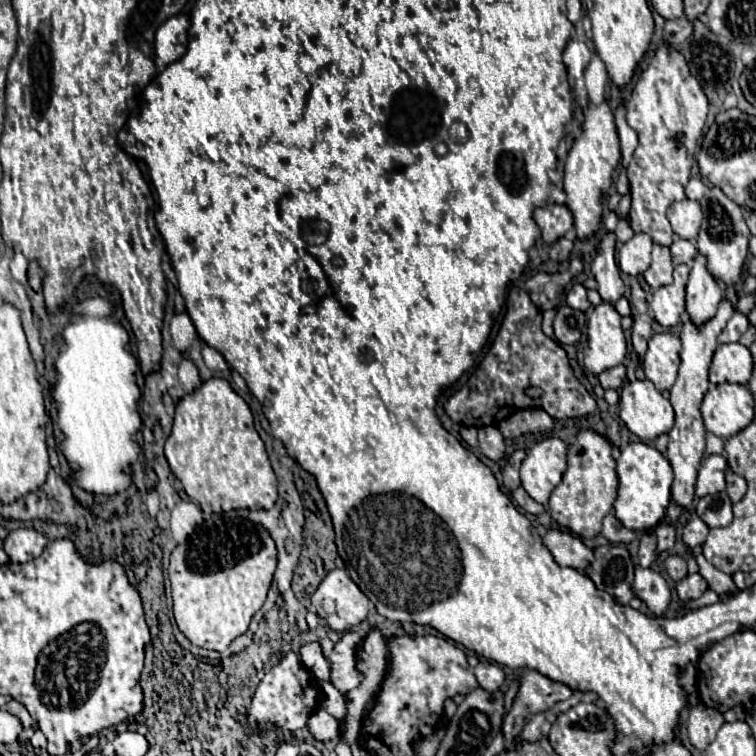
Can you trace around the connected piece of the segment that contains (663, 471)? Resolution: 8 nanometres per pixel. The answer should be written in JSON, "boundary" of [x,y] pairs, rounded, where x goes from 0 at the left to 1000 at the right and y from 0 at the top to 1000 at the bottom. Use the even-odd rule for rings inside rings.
{"boundary":[[[852,585],[831,587],[817,606],[817,659],[812,664],[815,685],[833,701],[865,701],[870,690],[881,683],[881,672],[886,664],[886,643],[889,643],[889,616],[886,611],[865,593]]]}

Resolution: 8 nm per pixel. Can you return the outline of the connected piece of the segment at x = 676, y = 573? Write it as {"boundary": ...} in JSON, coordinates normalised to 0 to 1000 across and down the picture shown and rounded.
{"boundary":[[[884,735],[881,738],[881,757],[889,767],[899,767],[907,762],[907,743],[902,735]]]}

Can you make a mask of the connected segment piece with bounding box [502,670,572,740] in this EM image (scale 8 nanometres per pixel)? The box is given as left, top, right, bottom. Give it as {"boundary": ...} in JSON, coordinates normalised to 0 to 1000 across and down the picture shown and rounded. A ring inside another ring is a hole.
{"boundary":[[[696,886],[693,889],[693,902],[680,923],[677,939],[667,955],[667,976],[680,979],[688,966],[696,958],[698,942],[709,944],[717,939],[730,937],[741,926],[751,926],[757,921],[757,913],[735,899],[728,899],[725,894],[709,889],[709,886]]]}

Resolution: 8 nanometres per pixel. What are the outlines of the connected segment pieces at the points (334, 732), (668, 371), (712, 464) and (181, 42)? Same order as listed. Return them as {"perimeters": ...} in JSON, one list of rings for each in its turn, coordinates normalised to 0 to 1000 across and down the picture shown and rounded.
{"perimeters":[[[[421,937],[410,952],[407,952],[407,963],[410,968],[415,971],[415,976],[431,981],[431,979],[439,979],[447,974],[447,966],[450,966],[450,958],[442,947],[437,947],[429,937]]],[[[878,439],[865,442],[857,452],[857,466],[852,468],[852,495],[868,511],[868,516],[878,519],[894,503],[894,492],[899,484],[899,447]]],[[[937,603],[931,606],[926,622],[923,622],[923,635],[921,635],[921,648],[918,648],[918,661],[926,661],[929,656],[955,651],[960,646],[958,638],[958,619],[960,619],[960,606],[955,603]]],[[[228,21],[222,24],[209,40],[206,40],[206,56],[204,56],[204,66],[206,66],[206,90],[214,93],[222,85],[228,85],[228,79],[238,79],[238,74],[243,74],[246,69],[246,58],[249,58],[249,21]]]]}

